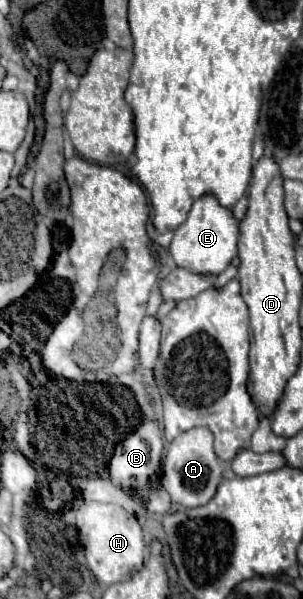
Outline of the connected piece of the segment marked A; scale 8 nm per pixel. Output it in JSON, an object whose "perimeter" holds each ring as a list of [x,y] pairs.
{"perimeter":[[[197,426],[197,428],[183,432],[181,436],[177,436],[169,444],[169,450],[161,464],[161,470],[163,470],[161,484],[169,492],[173,502],[177,502],[185,508],[197,508],[197,506],[207,504],[215,496],[219,482],[223,480],[223,470],[217,460],[215,450],[213,450],[211,430],[207,426]]]}

